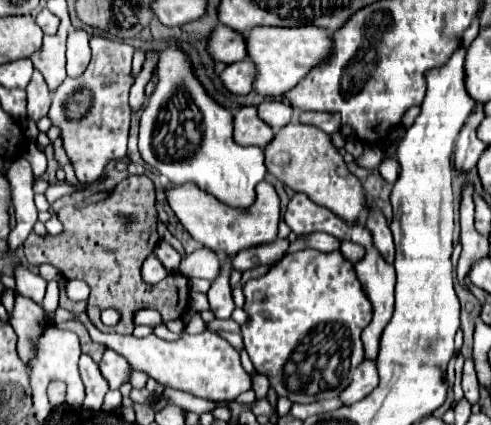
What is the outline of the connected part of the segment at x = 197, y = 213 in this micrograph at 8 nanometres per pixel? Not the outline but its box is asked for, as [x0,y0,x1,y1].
[166,182,280,258]

